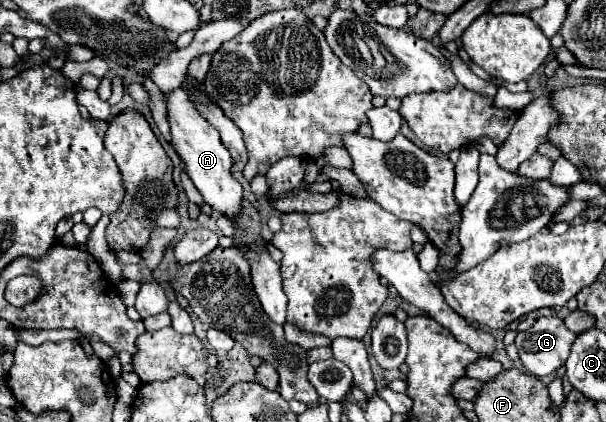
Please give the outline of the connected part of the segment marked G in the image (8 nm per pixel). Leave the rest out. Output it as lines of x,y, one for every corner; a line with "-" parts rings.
540,317
528,331
516,335
516,347
522,365
534,377
544,377
566,363
574,339
576,333
568,331
562,319

